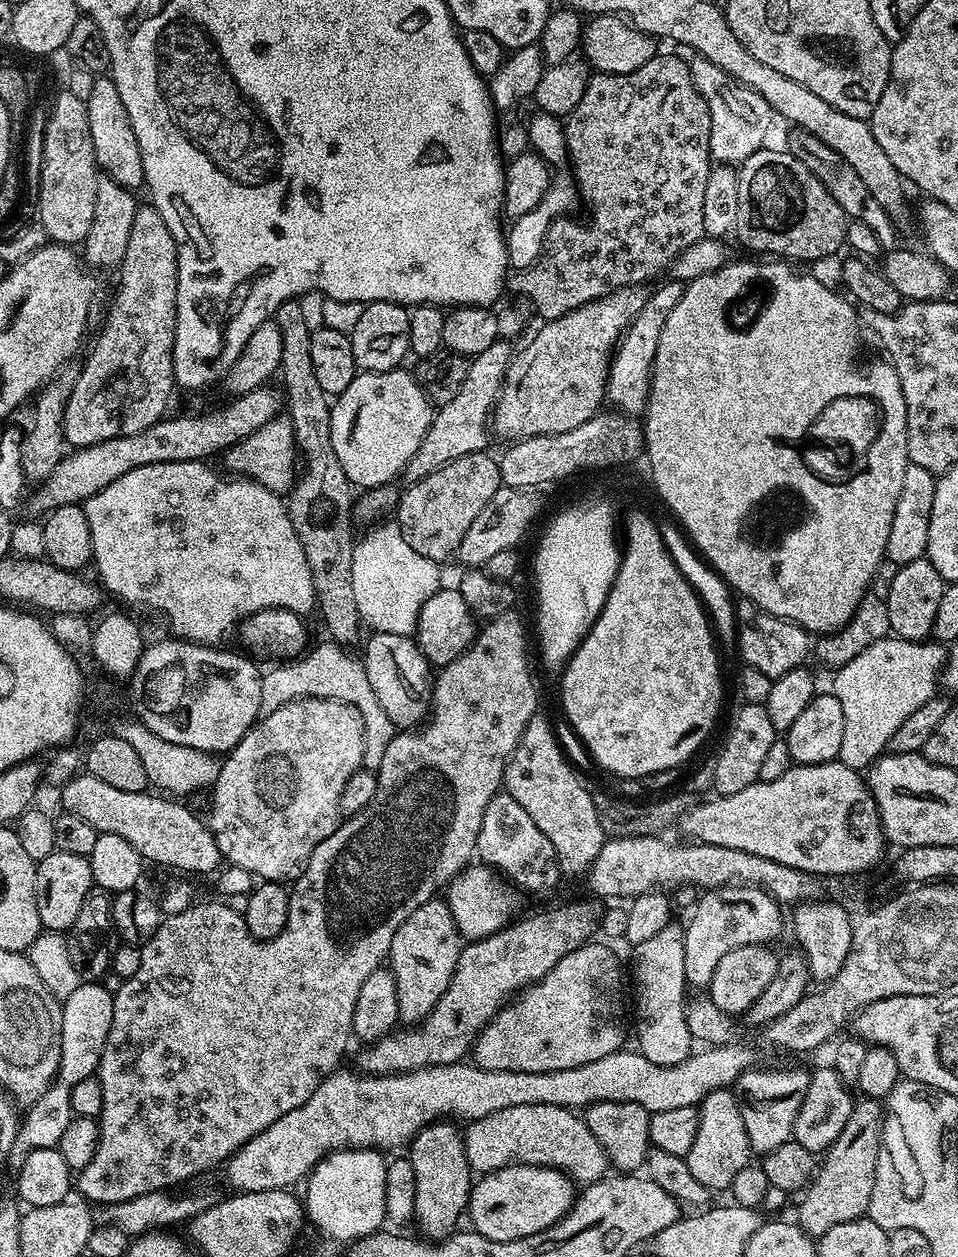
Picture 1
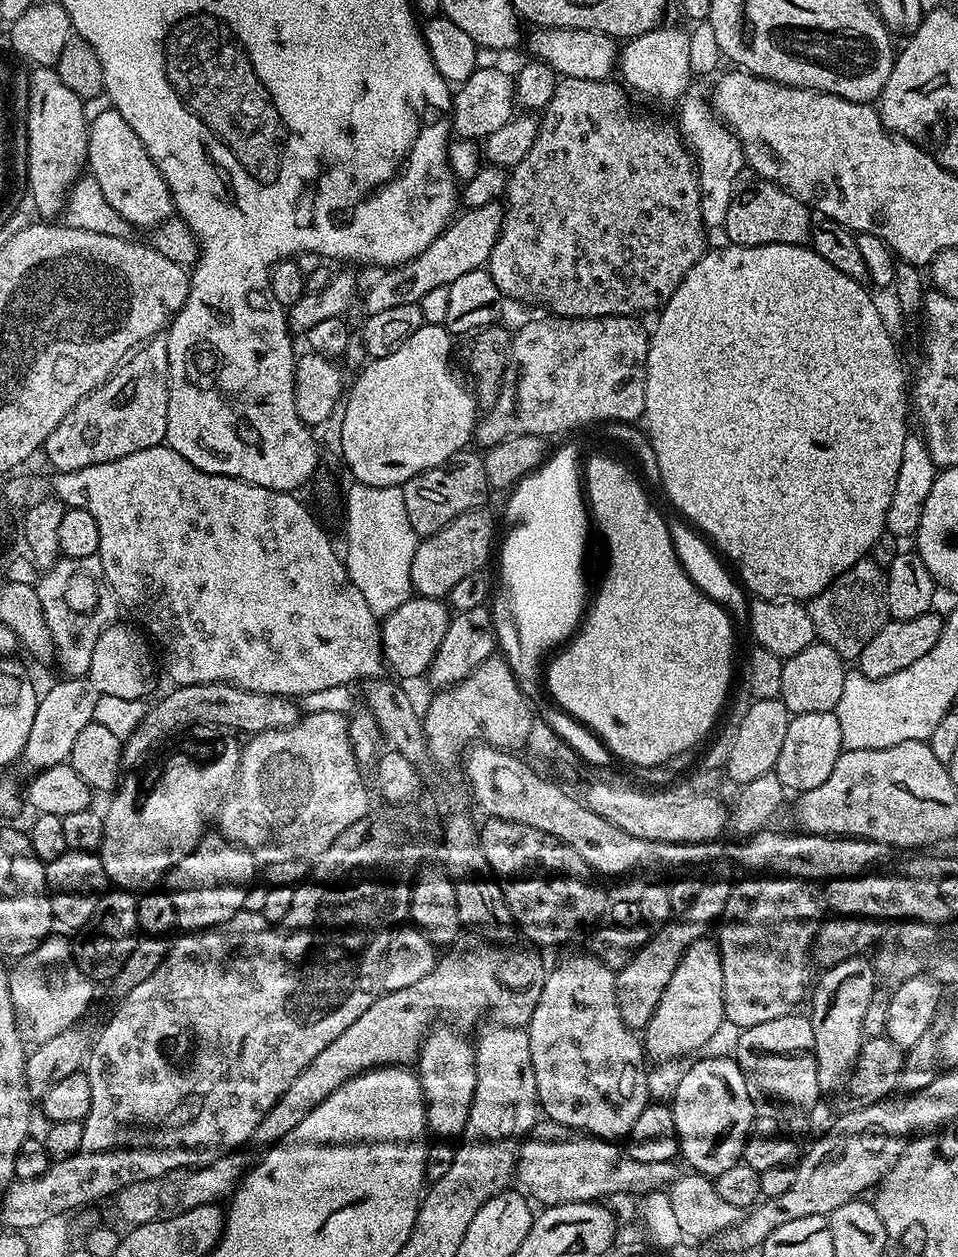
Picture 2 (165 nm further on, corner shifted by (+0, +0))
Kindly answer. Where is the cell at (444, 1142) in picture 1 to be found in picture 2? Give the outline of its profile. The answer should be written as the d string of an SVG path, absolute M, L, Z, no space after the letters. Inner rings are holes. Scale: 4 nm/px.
M448 1026L433 1027L420 1043L420 1054L414 1068L420 1078L420 1089L424 1095L424 1110L429 1133L436 1138L459 1138L464 1135L464 1127L470 1118L470 1106L474 1102L476 1089L476 1049L463 1040L459 1031Z

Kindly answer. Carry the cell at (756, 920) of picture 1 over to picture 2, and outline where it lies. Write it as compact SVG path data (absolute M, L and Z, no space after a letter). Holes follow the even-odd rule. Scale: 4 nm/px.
M708 939L694 941L682 954L647 1028L643 1029L642 1043L649 1061L679 1061L691 1052L699 1053L725 1020L720 945L715 939Z

